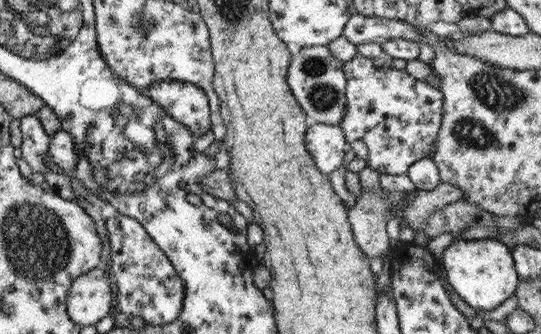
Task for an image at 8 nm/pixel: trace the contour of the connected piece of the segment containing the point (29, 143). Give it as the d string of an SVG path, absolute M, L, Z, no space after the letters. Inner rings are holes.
M36 114L20 117L17 122L20 130L21 158L33 172L42 174L45 168L50 168L43 160L49 158L48 145L51 135L43 132Z

